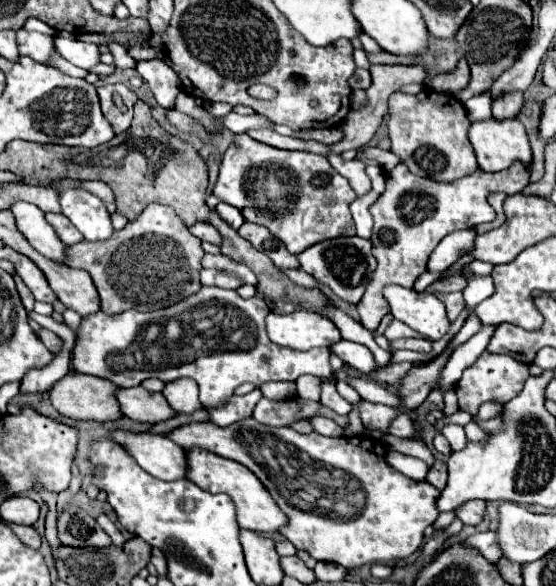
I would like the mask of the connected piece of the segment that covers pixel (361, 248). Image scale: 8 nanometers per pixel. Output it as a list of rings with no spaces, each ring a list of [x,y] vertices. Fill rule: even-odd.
[[[335,237],[319,241],[305,251],[301,251],[299,263],[301,269],[309,275],[313,275],[317,281],[327,285],[337,297],[341,297],[347,303],[357,305],[365,293],[365,287],[369,285],[369,277],[373,277],[375,271],[375,259],[371,253],[371,243],[361,237]]]

